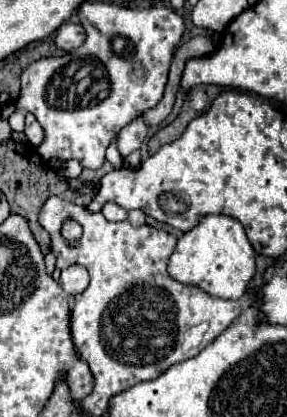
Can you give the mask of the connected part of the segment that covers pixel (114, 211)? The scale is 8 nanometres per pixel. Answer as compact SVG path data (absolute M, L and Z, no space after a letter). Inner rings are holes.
M105 204L101 212L111 222L119 222L119 220L125 220L127 218L127 210L121 208L121 206L117 206L117 204Z

